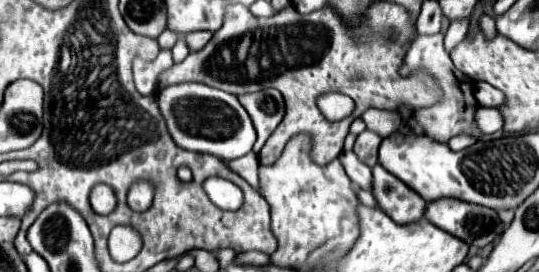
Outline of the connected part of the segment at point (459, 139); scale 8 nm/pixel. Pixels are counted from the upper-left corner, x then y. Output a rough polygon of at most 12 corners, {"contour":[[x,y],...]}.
{"contour":[[456,135],[448,141],[450,149],[460,151],[474,145],[474,135]]}

